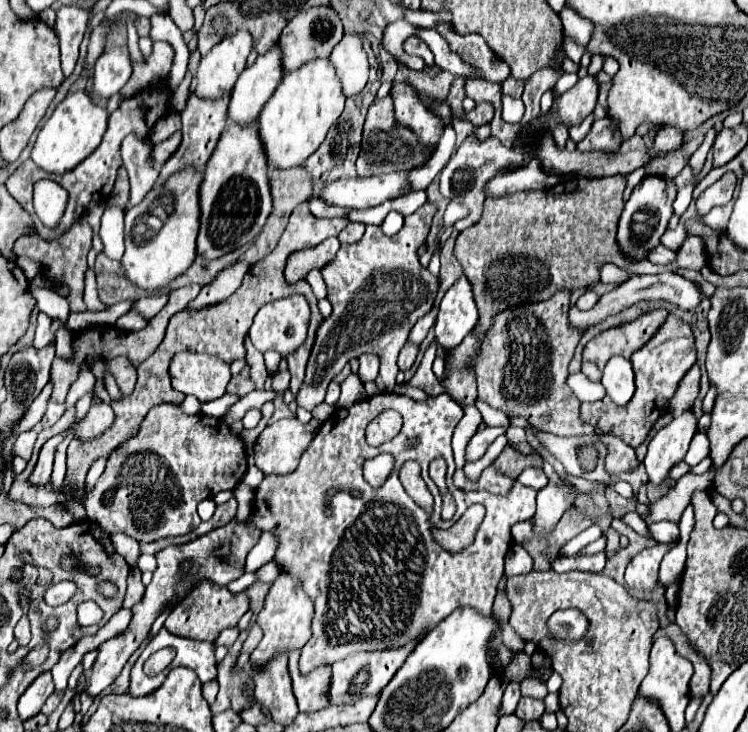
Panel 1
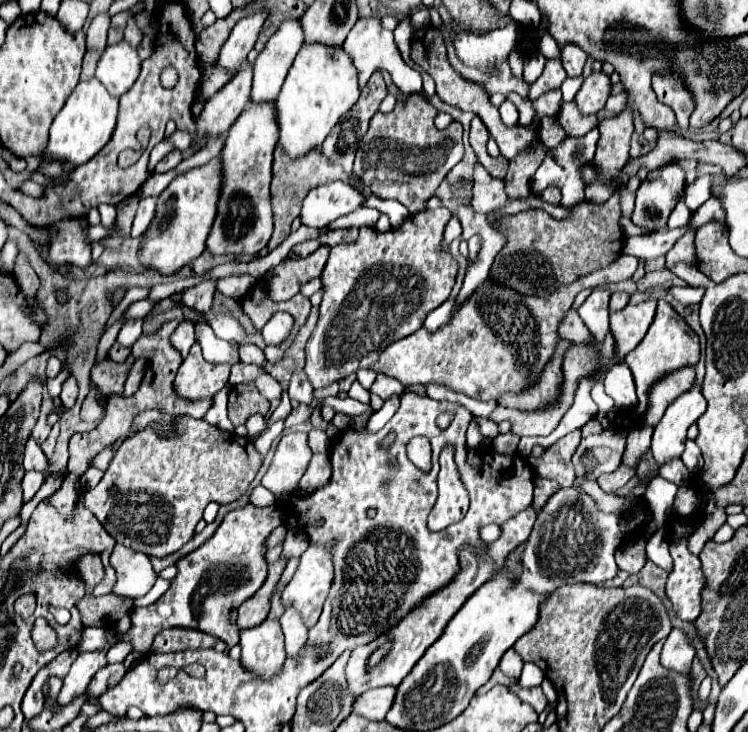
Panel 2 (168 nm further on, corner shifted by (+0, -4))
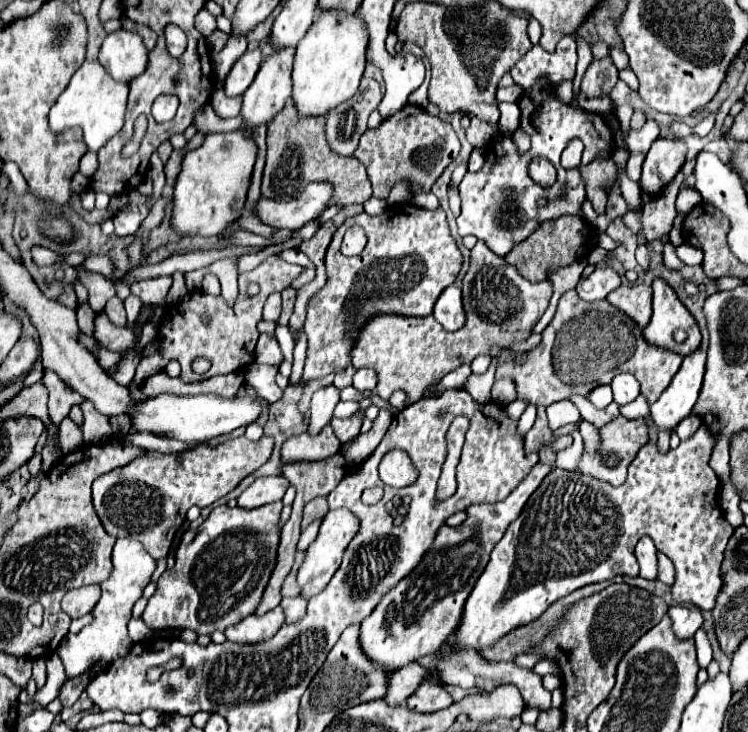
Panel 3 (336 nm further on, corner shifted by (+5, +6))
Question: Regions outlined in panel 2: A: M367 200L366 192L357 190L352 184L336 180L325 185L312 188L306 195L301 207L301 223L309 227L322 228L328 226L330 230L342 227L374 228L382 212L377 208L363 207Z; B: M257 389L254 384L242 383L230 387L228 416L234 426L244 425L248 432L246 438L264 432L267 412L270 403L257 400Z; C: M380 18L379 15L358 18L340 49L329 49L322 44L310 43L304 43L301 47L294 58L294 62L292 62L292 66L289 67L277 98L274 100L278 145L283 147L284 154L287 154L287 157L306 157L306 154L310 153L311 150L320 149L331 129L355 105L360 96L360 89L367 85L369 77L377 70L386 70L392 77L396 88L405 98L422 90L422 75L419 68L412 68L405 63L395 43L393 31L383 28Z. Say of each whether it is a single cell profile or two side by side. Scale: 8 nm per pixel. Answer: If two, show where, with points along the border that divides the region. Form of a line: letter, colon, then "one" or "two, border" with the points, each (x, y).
A: two, border (362, 207), (337, 217), (327, 225)
B: two, border (266, 415), (254, 412), (246, 419), (244, 425)
C: two, border (341, 48), (355, 68), (357, 84), (360, 88)

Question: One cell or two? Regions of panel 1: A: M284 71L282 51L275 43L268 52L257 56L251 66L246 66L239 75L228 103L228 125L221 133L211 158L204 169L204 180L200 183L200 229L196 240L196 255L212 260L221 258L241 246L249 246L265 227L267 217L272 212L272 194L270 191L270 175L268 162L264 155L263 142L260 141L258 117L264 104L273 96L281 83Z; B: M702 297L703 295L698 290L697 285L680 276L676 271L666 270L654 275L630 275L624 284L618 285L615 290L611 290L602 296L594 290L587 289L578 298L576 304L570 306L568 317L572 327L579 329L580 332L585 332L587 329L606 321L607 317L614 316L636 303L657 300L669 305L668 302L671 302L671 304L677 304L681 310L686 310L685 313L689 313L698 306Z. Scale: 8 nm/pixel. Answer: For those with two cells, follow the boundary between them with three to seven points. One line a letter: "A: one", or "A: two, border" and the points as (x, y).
A: two, border (257, 120), (254, 119), (248, 124), (228, 123)
B: two, border (601, 296), (589, 309), (580, 309), (576, 304)

